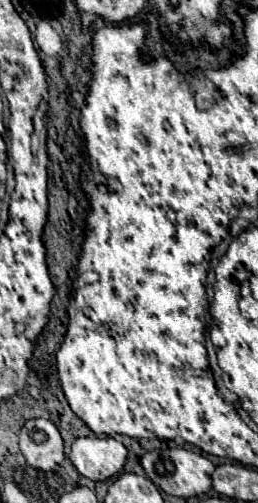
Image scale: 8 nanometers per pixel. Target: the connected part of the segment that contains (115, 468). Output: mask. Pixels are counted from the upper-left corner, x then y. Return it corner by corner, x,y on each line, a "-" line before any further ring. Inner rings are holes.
77,438
69,460
89,480
109,480
119,474
127,460
127,448
115,438

